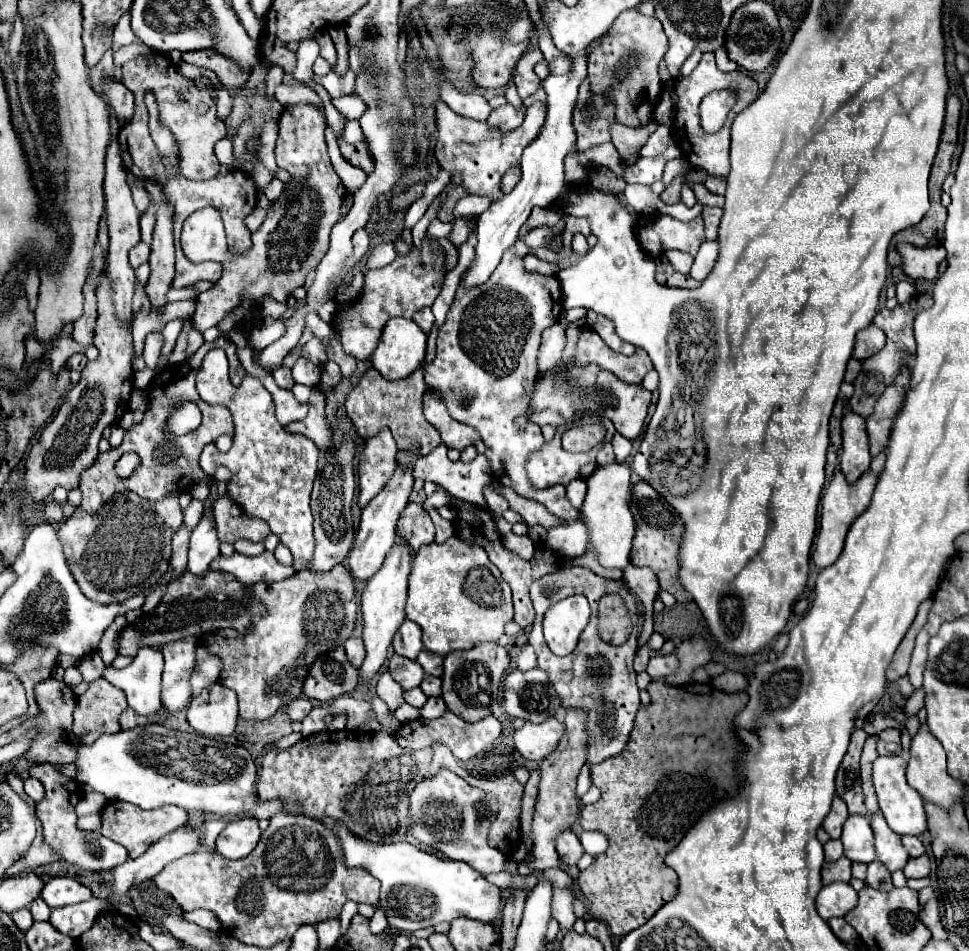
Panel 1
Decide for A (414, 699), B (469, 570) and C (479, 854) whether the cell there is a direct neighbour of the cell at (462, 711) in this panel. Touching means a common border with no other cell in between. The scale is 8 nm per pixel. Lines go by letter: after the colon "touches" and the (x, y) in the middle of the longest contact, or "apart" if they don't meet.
A: apart
B: touches (470, 649)
C: apart

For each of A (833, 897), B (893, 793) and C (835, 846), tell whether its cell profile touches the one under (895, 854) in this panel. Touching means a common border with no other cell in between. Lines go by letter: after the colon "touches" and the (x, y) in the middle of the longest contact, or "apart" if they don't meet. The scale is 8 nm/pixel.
A: apart
B: touches (888, 824)
C: apart

